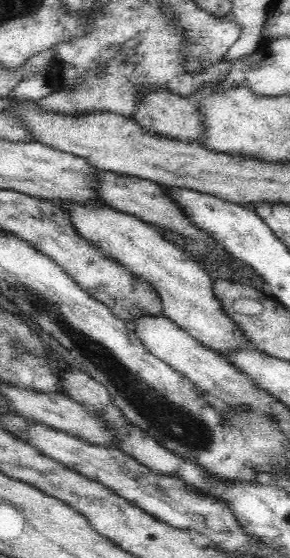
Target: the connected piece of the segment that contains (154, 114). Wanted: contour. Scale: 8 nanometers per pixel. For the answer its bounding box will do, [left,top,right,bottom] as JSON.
[133,86,205,143]

